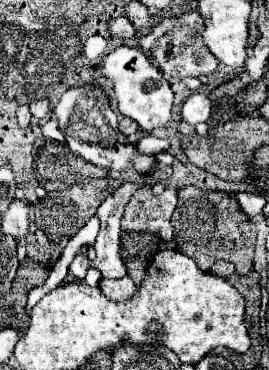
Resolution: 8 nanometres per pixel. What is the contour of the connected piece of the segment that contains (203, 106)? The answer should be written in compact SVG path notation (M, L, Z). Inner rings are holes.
M195 92L193 96L189 96L183 104L183 122L195 126L199 122L207 122L209 114L211 114L211 100L199 92Z

